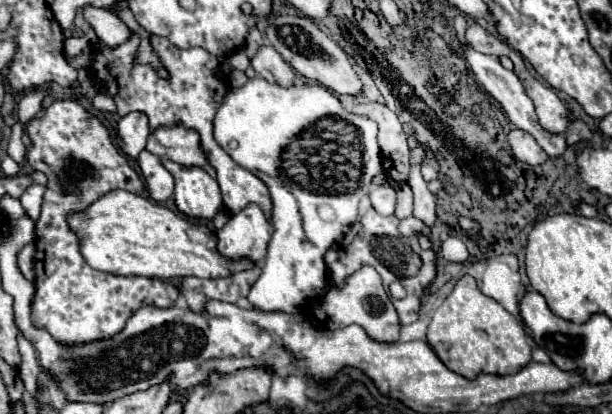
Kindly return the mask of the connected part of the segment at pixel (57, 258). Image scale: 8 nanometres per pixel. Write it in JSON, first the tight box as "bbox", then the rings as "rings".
{"bbox":[26,101,180,345],"rings":[[[54,101],[40,117],[34,117],[26,131],[32,139],[32,147],[28,149],[26,161],[32,169],[42,171],[48,177],[46,193],[42,201],[42,213],[36,223],[36,295],[32,301],[32,323],[40,329],[46,329],[54,341],[62,345],[82,345],[92,341],[110,339],[120,333],[126,321],[144,305],[154,307],[170,307],[178,299],[180,291],[174,283],[162,279],[148,279],[148,277],[110,277],[108,273],[94,271],[80,253],[80,237],[68,227],[68,217],[72,213],[86,211],[92,203],[102,199],[106,193],[114,189],[124,189],[136,195],[144,195],[144,183],[140,181],[138,173],[130,167],[124,155],[118,153],[114,147],[108,129],[96,115],[90,115],[80,103],[76,101]]]}

